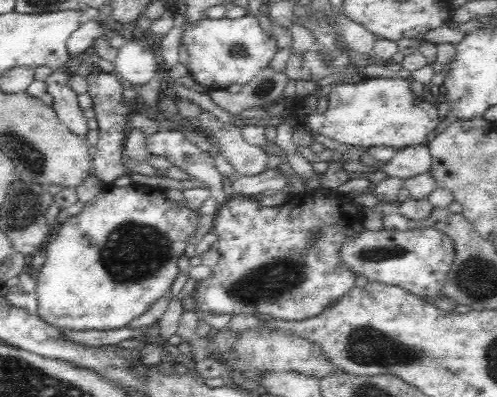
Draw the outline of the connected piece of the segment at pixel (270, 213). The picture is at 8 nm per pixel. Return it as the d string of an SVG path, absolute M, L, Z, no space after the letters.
M322 187L316 189L306 189L303 193L292 196L286 203L280 206L267 207L261 206L259 201L255 198L245 197L243 195L232 195L229 199L215 212L213 232L218 237L218 252L220 255L219 263L213 267L211 274L200 283L197 283L192 295L196 299L196 309L193 310L197 317L203 316L206 312L214 313L215 315L271 315L275 319L283 319L285 321L303 321L304 319L311 319L316 315L321 315L323 311L333 307L343 295L345 295L351 288L355 287L355 281L358 275L351 272L347 268L341 258L339 258L339 251L341 245L363 231L364 216L362 210L357 208L353 199L342 195L336 190L329 190Z

